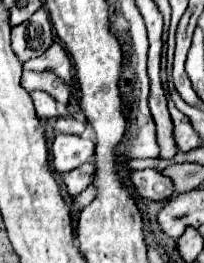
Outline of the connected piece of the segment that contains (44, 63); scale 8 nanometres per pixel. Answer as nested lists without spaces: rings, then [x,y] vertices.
[[[53,42],[49,46],[49,50],[45,54],[41,54],[39,58],[33,58],[29,62],[23,64],[25,70],[37,70],[37,72],[43,72],[43,70],[51,70],[55,72],[61,80],[67,82],[67,86],[73,86],[73,70],[71,70],[71,60],[69,56],[65,54],[65,48],[59,44],[59,42]]]

